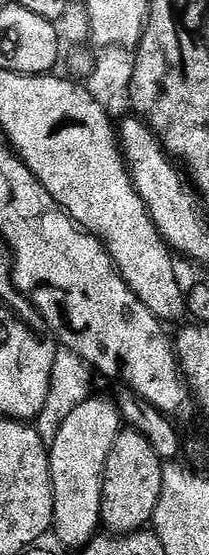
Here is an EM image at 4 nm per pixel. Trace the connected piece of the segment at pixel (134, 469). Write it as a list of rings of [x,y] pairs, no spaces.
[[[123,429],[106,461],[102,473],[102,520],[111,535],[125,536],[151,525],[160,500],[163,459],[152,443],[135,430]]]

